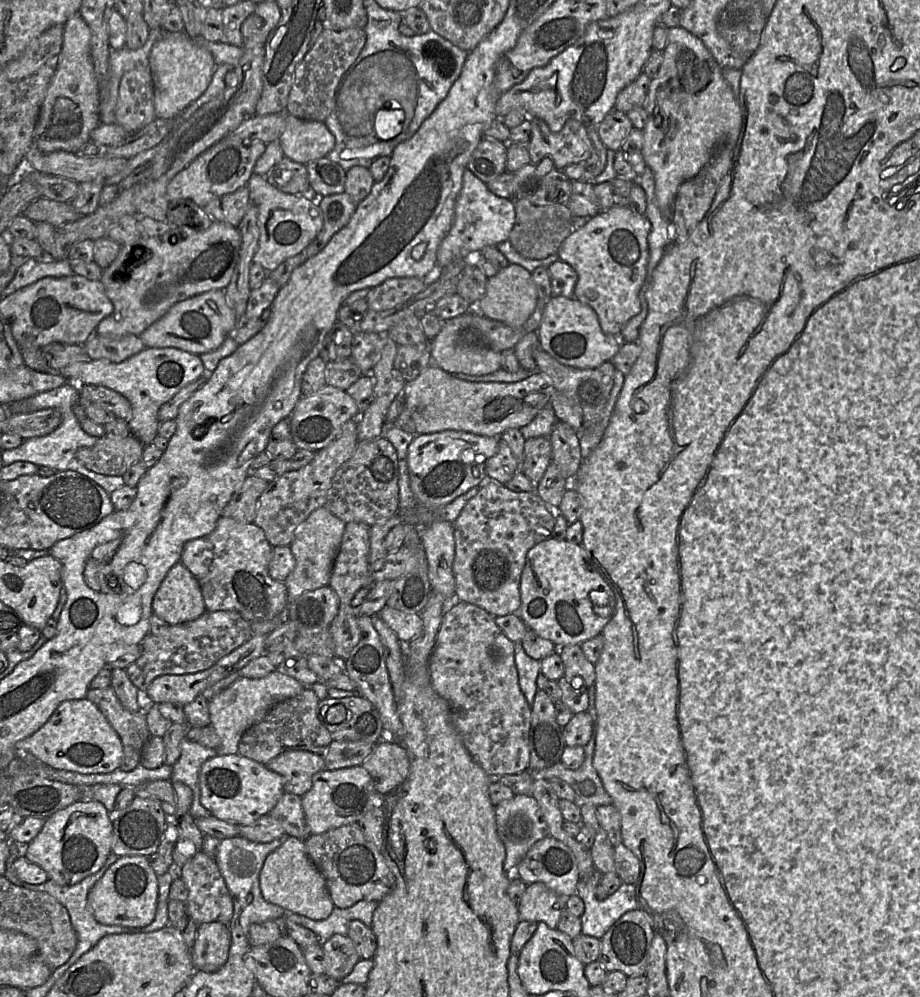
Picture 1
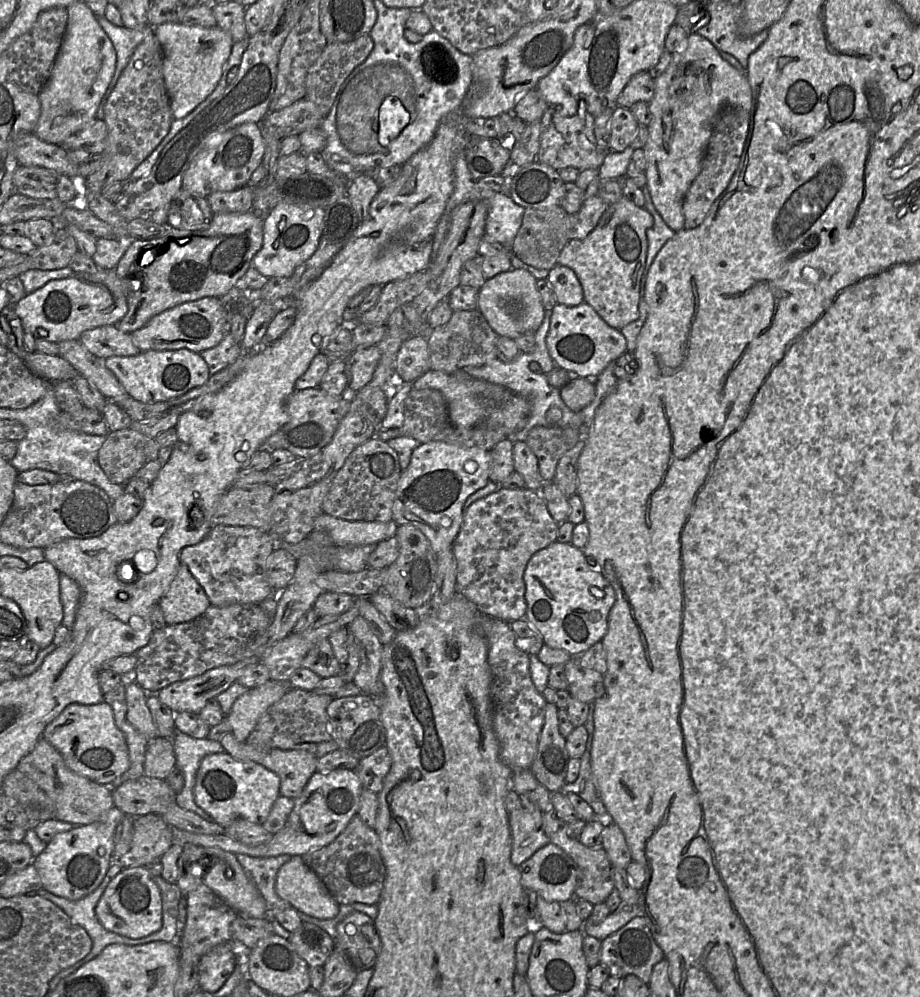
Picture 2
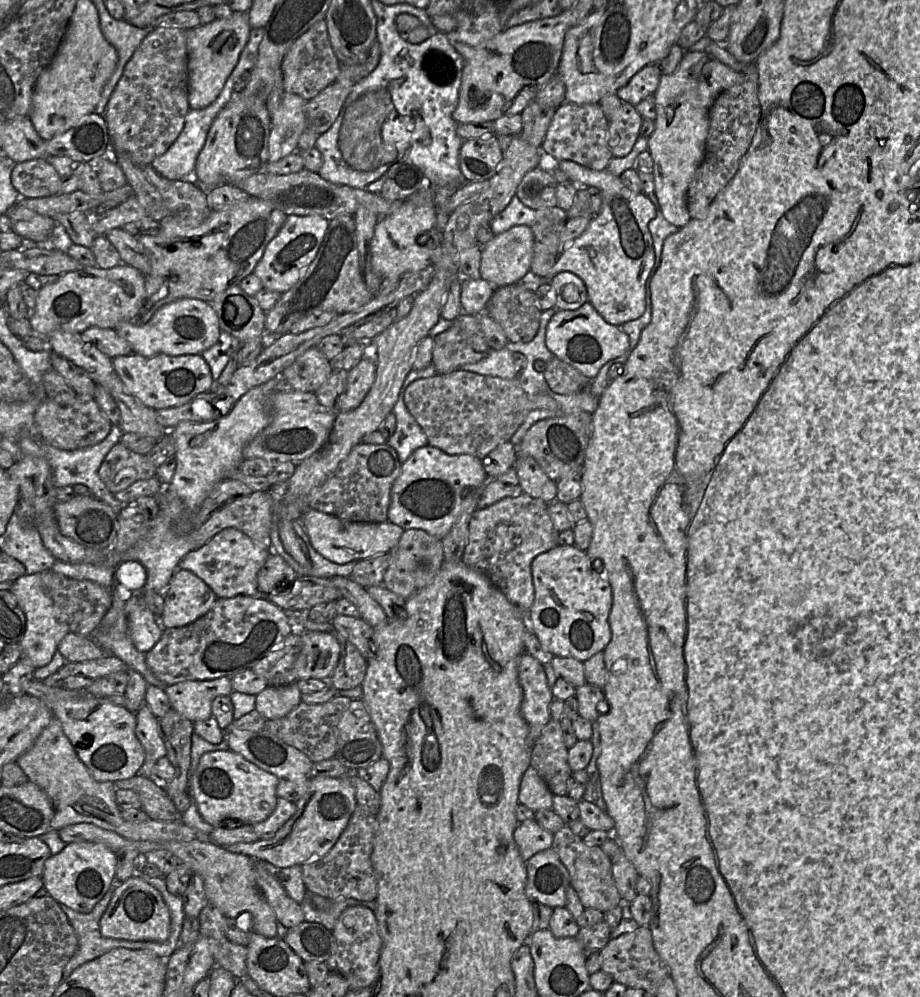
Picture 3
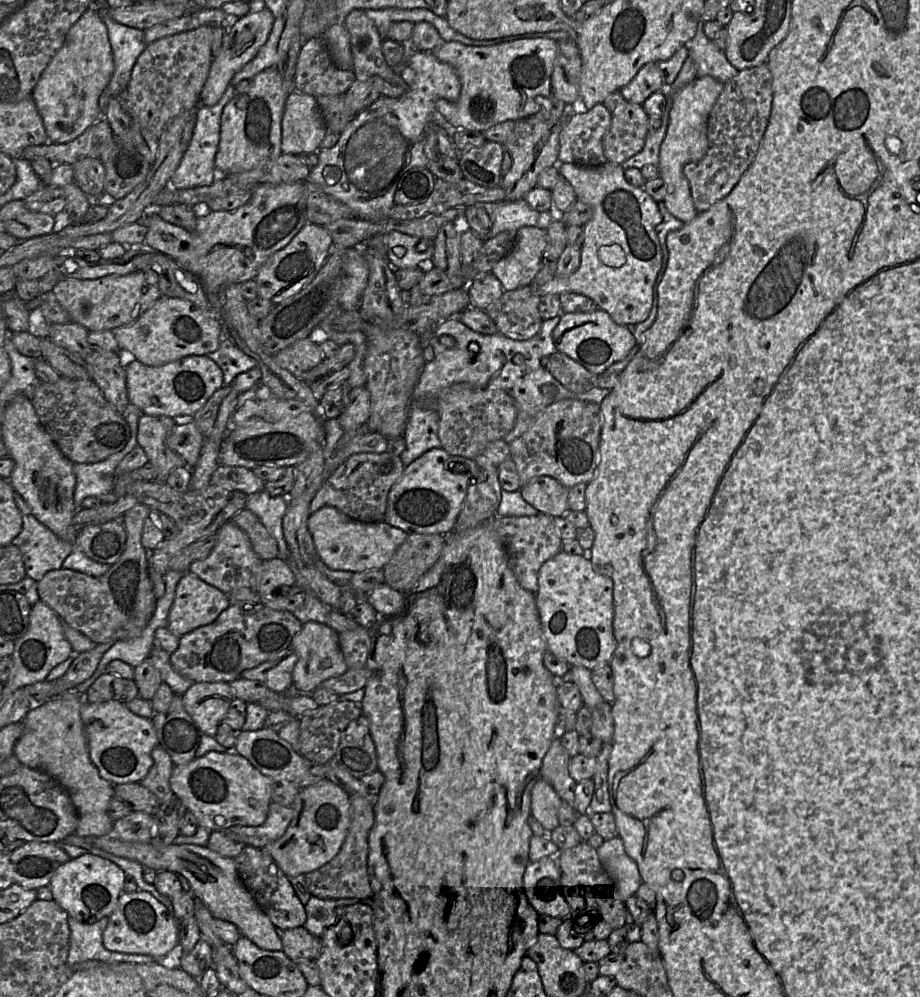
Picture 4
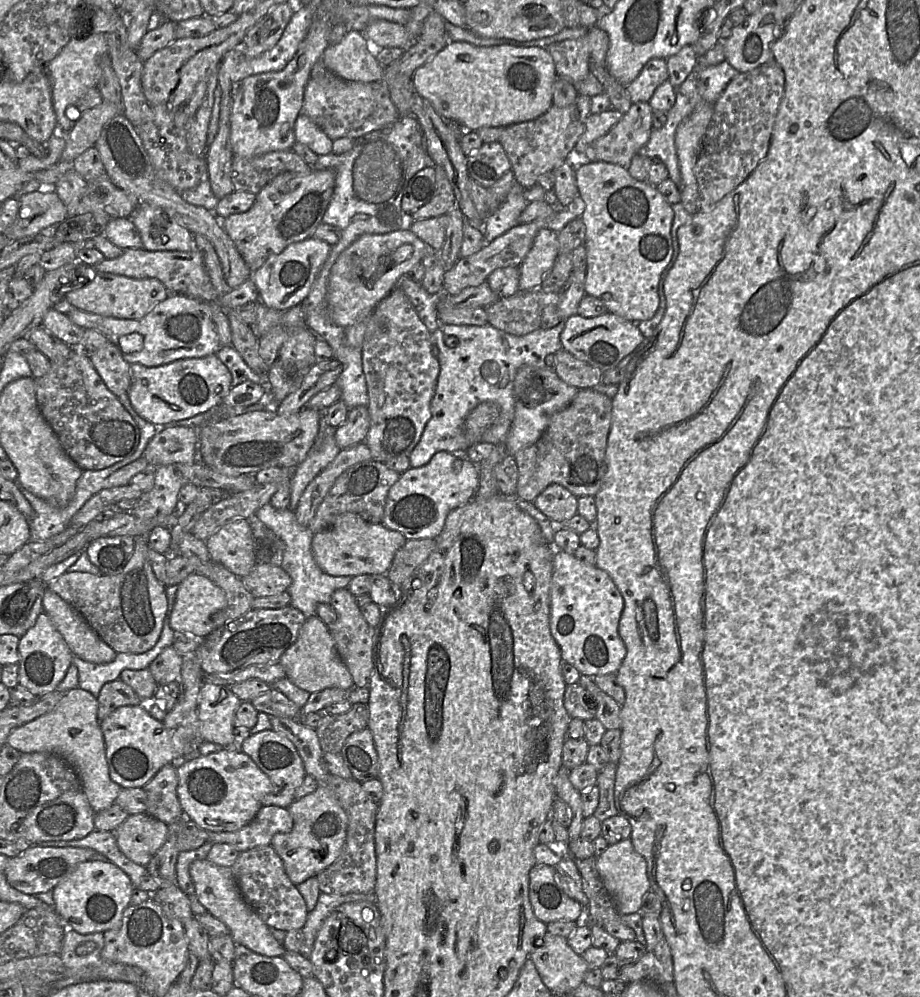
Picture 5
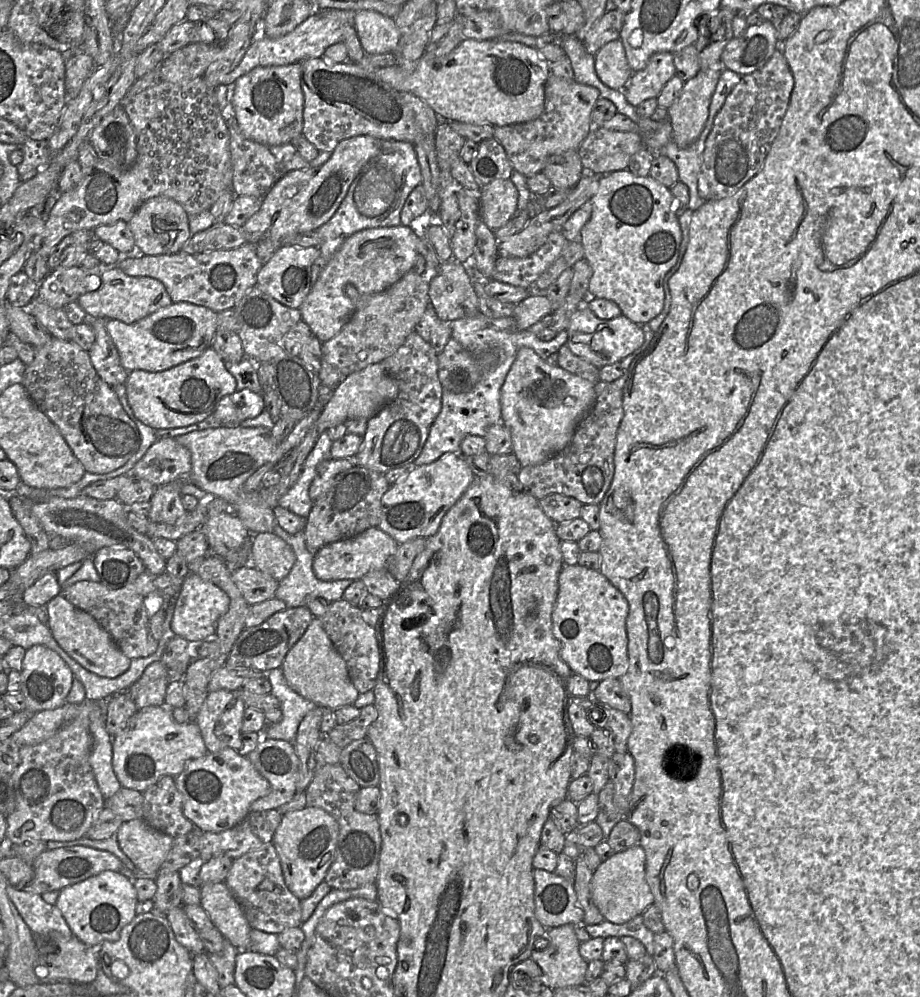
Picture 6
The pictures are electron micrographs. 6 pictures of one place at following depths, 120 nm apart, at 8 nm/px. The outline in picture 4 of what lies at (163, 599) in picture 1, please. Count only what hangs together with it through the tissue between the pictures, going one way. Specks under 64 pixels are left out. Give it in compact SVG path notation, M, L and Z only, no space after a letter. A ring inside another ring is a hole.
M184 573L167 617L167 628L181 637L214 622L230 605L228 595L197 575Z

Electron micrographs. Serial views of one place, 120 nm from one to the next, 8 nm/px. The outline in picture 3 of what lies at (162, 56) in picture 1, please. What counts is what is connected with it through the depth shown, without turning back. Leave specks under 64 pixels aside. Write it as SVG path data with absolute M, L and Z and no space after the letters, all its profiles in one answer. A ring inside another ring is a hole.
M233 12L226 19L216 19L211 23L186 30L190 109L203 109L218 97L248 42L250 32L251 27L245 12Z

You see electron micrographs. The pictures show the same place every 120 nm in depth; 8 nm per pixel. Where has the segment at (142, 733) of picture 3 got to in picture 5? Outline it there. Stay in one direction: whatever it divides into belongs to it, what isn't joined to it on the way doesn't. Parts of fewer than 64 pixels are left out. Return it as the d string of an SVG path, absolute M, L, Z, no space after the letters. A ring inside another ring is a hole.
M172 763L163 766L142 788L147 796L146 813L169 825L183 818L177 795L178 777Z

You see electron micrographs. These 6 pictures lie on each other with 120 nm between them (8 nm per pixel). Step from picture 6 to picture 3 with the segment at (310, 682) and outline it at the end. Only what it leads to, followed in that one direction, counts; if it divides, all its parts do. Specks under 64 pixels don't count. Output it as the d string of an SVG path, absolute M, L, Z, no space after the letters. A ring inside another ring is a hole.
M300 631L301 651L294 663L296 680L328 680L340 658L341 647L333 632Z

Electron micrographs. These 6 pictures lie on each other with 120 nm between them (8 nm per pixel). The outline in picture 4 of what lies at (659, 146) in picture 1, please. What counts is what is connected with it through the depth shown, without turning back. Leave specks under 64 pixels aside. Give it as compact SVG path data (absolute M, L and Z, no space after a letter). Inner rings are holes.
M702 76L696 78L681 89L671 94L668 93L670 99L669 123L665 138L660 146L658 170L659 177L663 180L666 189L663 199L664 204L675 218L681 220L685 224L692 221L697 216L698 212L694 206L690 185L683 172L683 168L690 162L700 160L706 154L708 149L707 128L709 115L723 88L724 83L711 76Z

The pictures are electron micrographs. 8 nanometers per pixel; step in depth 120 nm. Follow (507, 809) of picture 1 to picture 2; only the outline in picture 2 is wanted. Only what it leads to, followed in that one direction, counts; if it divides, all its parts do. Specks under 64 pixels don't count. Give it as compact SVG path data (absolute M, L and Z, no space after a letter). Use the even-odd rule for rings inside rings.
M522 807L509 813L512 836L511 862L519 867L540 848L549 843L544 830L543 812Z

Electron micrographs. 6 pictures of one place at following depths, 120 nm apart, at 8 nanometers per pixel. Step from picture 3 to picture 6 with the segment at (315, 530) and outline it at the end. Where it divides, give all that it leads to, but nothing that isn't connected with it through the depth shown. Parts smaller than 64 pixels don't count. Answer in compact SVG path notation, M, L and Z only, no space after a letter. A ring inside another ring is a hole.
M372 527L353 538L322 547L314 555L313 571L322 581L359 580L371 571L385 569L388 558L396 552L398 546L390 535L379 527Z

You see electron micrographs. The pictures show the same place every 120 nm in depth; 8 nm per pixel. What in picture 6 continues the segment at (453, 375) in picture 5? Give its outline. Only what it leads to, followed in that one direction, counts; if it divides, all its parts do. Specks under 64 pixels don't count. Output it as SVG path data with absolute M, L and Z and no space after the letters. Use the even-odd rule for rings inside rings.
M479 312L472 317L451 321L450 324L452 337L477 360L482 368L482 377L469 392L455 393L443 389L441 411L430 428L421 454L414 462L416 466L430 464L446 452L459 454L462 452L461 442L467 435L485 437L490 426L503 422L501 390L522 347L533 349L543 360L547 360L568 341L567 329L560 331L552 340L543 341L528 329L518 329L513 316L489 318Z

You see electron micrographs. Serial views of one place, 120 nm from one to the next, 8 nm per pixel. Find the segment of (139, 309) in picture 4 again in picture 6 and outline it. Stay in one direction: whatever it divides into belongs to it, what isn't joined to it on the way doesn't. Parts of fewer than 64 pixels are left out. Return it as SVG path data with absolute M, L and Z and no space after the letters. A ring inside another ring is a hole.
M116 265L106 266L101 274L101 286L77 299L78 304L91 318L117 319L126 324L135 323L173 303L164 284L151 277L131 277Z

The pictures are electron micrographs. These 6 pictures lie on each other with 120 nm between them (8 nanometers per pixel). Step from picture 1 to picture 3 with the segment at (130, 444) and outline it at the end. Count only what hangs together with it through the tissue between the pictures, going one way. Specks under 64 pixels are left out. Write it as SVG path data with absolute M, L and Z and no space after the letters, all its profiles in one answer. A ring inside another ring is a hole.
M118 442L103 459L99 476L107 489L112 494L116 494L136 481L154 477L156 469L148 460L147 455L133 452Z

